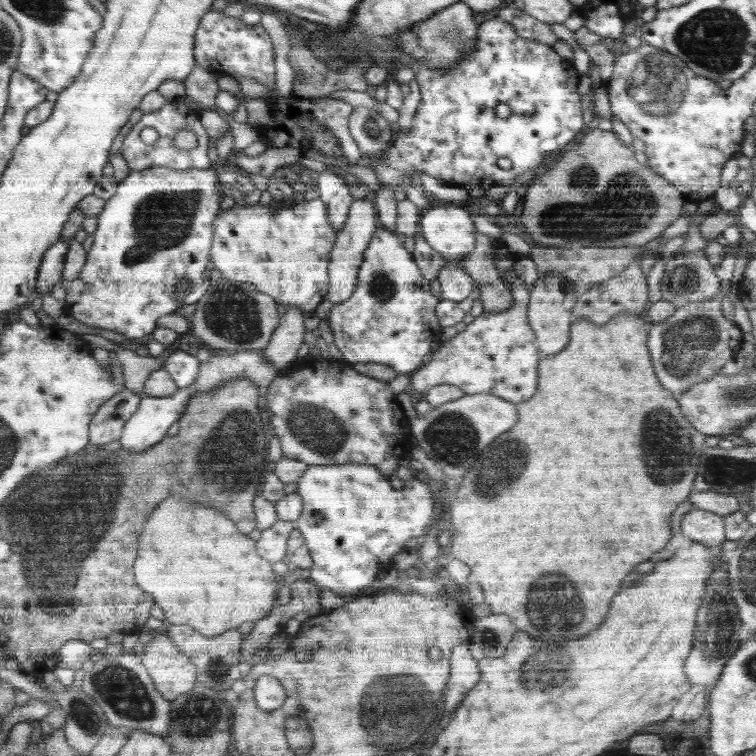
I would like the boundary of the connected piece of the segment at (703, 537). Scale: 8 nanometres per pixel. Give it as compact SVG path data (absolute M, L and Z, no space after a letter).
M692 507L681 520L682 534L695 543L709 547L725 546L724 516Z

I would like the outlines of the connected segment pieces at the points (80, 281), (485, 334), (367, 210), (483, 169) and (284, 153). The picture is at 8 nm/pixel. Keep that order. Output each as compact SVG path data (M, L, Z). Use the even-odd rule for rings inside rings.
M153 167L146 171L130 171L97 217L99 228L93 234L95 241L80 278L62 282L68 292L67 313L88 326L117 330L128 340L133 340L150 334L160 316L172 314L176 308L186 304L198 303L210 288L210 282L202 276L210 262L214 223L222 211L223 194L216 190L216 183L219 182L216 175L210 168L176 171L167 167ZM180 280L191 282L184 298L174 296Z
M510 269L507 273L504 273L503 280L507 280L507 282L512 285L512 293L515 294L514 303L511 304L511 307L508 307L507 309L504 309L503 311L497 313L483 312L480 316L474 317L474 321L470 322L469 325L466 326L466 329L464 331L457 332L457 334L453 338L441 342L441 344L437 346L436 350L433 352L432 360L430 360L428 364L424 365L424 368L420 368L418 372L410 374L410 384L412 384L412 388L414 388L414 390L410 388L409 392L426 392L427 390L430 390L430 388L438 386L440 384L450 384L460 387L466 394L480 394L481 392L483 392L484 394L499 396L500 398L512 401L514 404L517 405L523 403L525 400L528 400L528 398L530 398L530 396L532 396L532 394L536 392L536 380L538 380L539 378L538 370L542 354L539 352L538 345L536 345L535 331L531 327L530 321L527 317L527 308L530 306L530 293L527 290L526 283L522 281L522 278L520 278L520 276L514 269Z
M355 200L348 211L348 220L338 232L334 246L332 247L328 268L330 269L330 288L328 290L328 301L331 303L340 303L348 300L354 292L357 283L357 272L360 268L365 250L371 242L376 226L376 209L370 200Z
M495 17L484 21L478 28L477 37L475 42L475 49L465 54L453 67L450 67L447 71L442 69L433 69L426 65L418 66L415 79L420 87L421 100L416 109L415 115L412 120L412 125L407 133L402 131L396 132L394 136L391 136L389 145L384 149L384 154L378 157L378 160L364 160L360 165L369 167L376 173L377 180L384 185L390 185L392 188L401 189L404 187L403 182L406 176L410 177L413 172L428 174L433 178L439 179L440 181L451 184L453 187L459 187L466 189L470 192L474 189L484 189L488 191L492 187L496 186L508 186L514 183L516 176L523 175L528 171L538 170L538 166L546 160L546 156L554 150L560 150L564 148L580 130L582 130L582 106L580 106L580 96L578 96L578 72L574 70L572 62L570 60L564 60L562 56L558 56L550 46L530 40L526 38L520 38L514 28L508 24L505 20L500 20ZM501 102L505 102L512 109L510 117L502 119L496 115L494 108ZM500 158L508 158L512 162L512 168L510 170L504 170L498 166L498 160Z
M292 147L267 148L259 156L246 156L235 150L228 163L240 168L246 174L258 174L268 180L279 168L288 168L300 163L303 153L300 149Z

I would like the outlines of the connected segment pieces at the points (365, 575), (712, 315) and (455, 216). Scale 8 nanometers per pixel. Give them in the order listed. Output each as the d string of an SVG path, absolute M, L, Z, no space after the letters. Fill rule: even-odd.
M334 464L334 465L320 465L310 466L304 471L304 474L295 482L297 493L302 497L303 507L301 515L295 522L296 528L301 532L304 537L306 546L308 547L310 556L312 557L312 566L304 573L307 578L314 581L320 589L330 589L338 595L346 596L358 596L362 594L363 590L370 587L375 579L375 576L379 572L388 572L388 569L392 568L392 557L400 552L404 548L404 540L406 538L420 538L422 534L426 534L426 528L433 524L434 520L434 500L432 500L432 492L430 488L426 486L423 481L424 475L420 473L414 473L411 479L402 484L402 490L394 490L388 482L388 476L384 476L375 466L369 464Z
M723 294L702 303L688 303L674 311L665 322L652 325L648 348L656 360L660 384L678 401L683 392L704 380L714 380L744 348L744 328L736 320L726 320L721 311Z
M462 206L427 207L419 221L419 235L449 261L460 260L474 248L474 224Z

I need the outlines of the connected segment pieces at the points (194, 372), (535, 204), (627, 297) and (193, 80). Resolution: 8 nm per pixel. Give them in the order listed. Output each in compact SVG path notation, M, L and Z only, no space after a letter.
M175 346L167 352L164 369L168 371L177 388L188 388L199 376L200 361L196 355L190 355Z
M598 128L587 130L572 147L574 150L566 152L559 156L556 161L548 167L545 171L541 171L534 178L534 182L529 183L528 192L524 196L524 201L521 204L522 214L520 214L520 224L526 228L526 232L532 237L536 244L542 244L544 247L562 247L565 249L577 249L584 247L598 247L598 248L614 248L623 246L643 247L644 244L651 240L662 240L664 232L668 232L668 228L672 228L672 224L676 224L676 220L680 220L684 216L684 205L688 204L688 196L680 193L674 185L663 176L652 172L648 168L648 164L644 164L644 160L640 160L640 156L636 156L636 152L632 146L625 144L624 140L614 131L604 131Z
M633 262L618 276L600 283L592 291L582 294L576 300L576 306L574 306L572 312L574 312L574 316L577 316L577 320L590 319L597 325L603 325L613 316L620 313L630 313L633 315L643 314L648 309L648 305L648 282L642 273L640 262Z
M196 63L192 72L188 74L185 84L185 94L195 102L200 102L204 108L215 106L215 96L219 93L218 77L208 72Z

